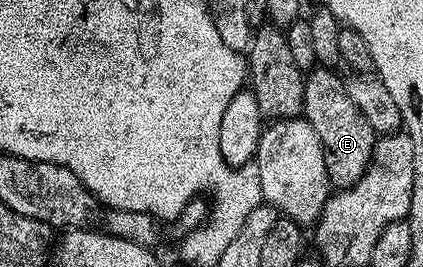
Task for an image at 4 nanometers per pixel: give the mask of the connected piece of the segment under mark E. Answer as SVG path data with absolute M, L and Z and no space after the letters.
M316 66L306 73L303 85L302 115L317 130L317 138L321 138L321 146L325 154L325 170L336 189L348 188L356 184L370 166L375 149L377 133L369 122L365 122L365 114L353 106L353 98L349 98L346 83L339 81L338 71Z

